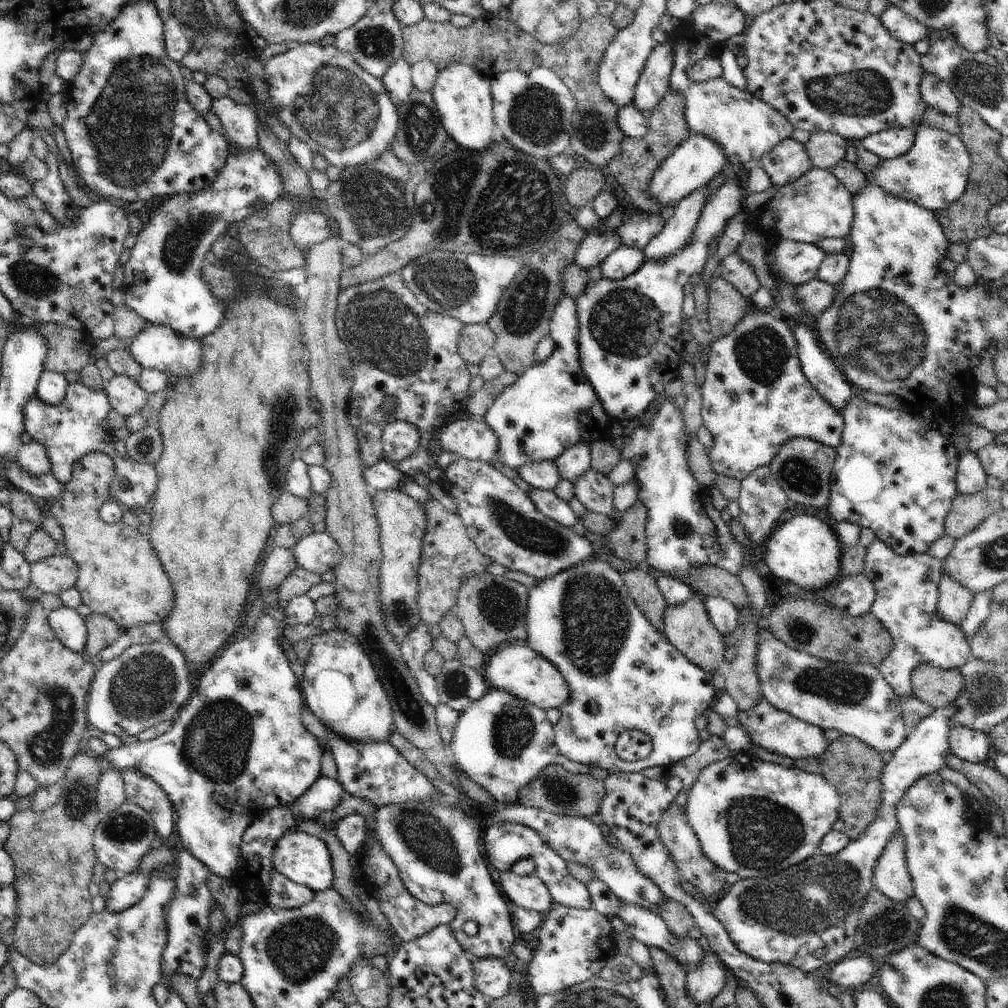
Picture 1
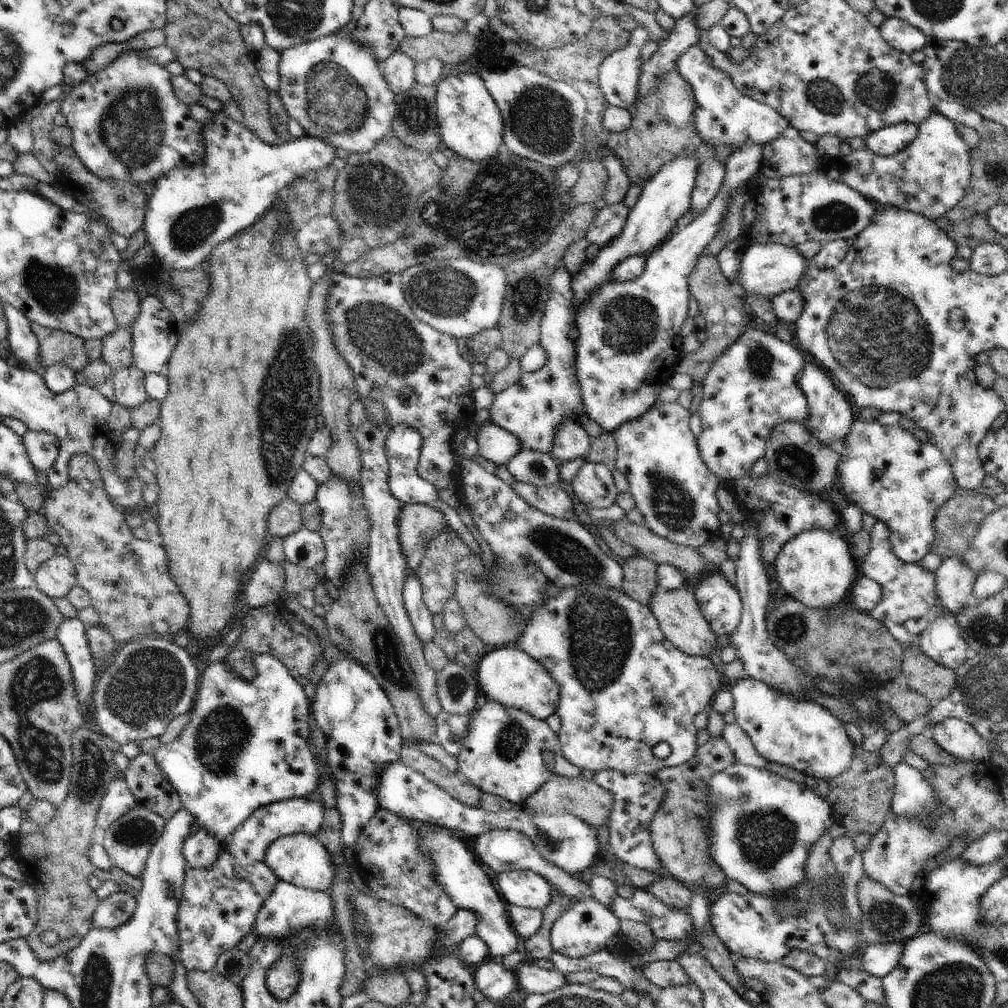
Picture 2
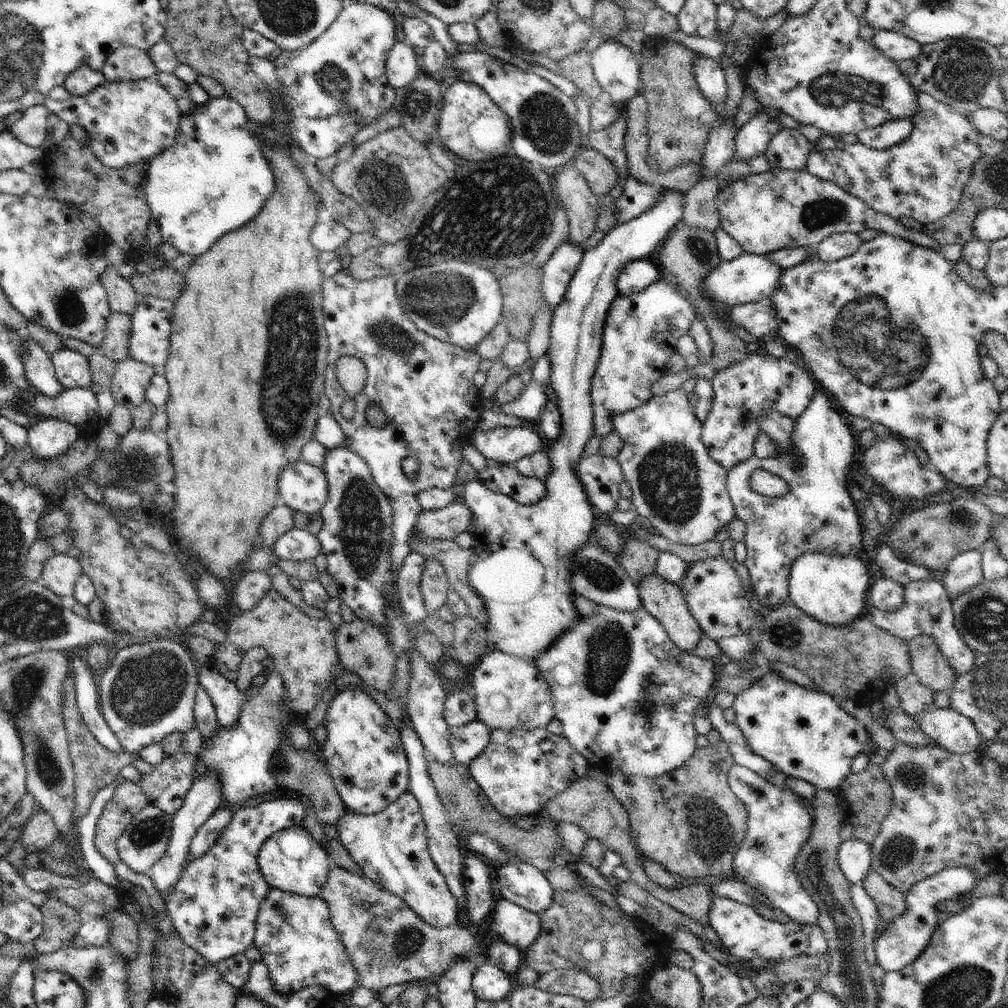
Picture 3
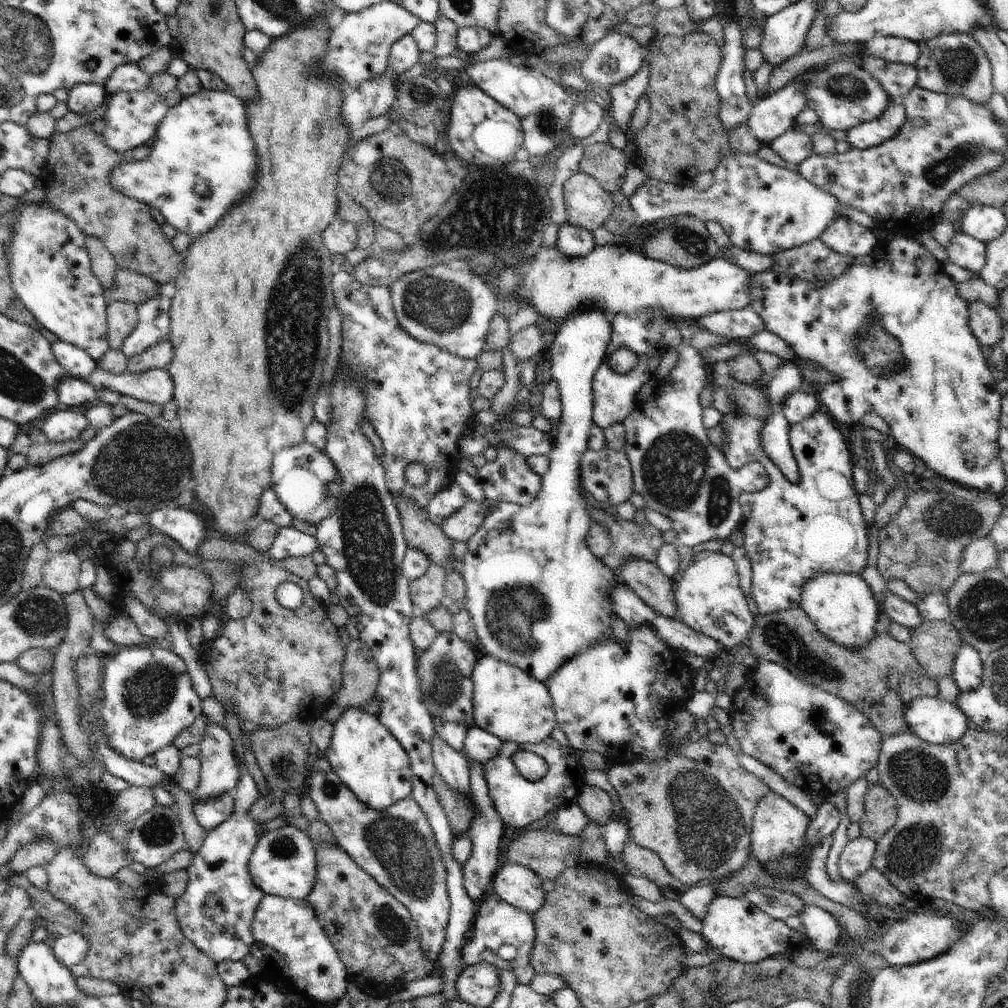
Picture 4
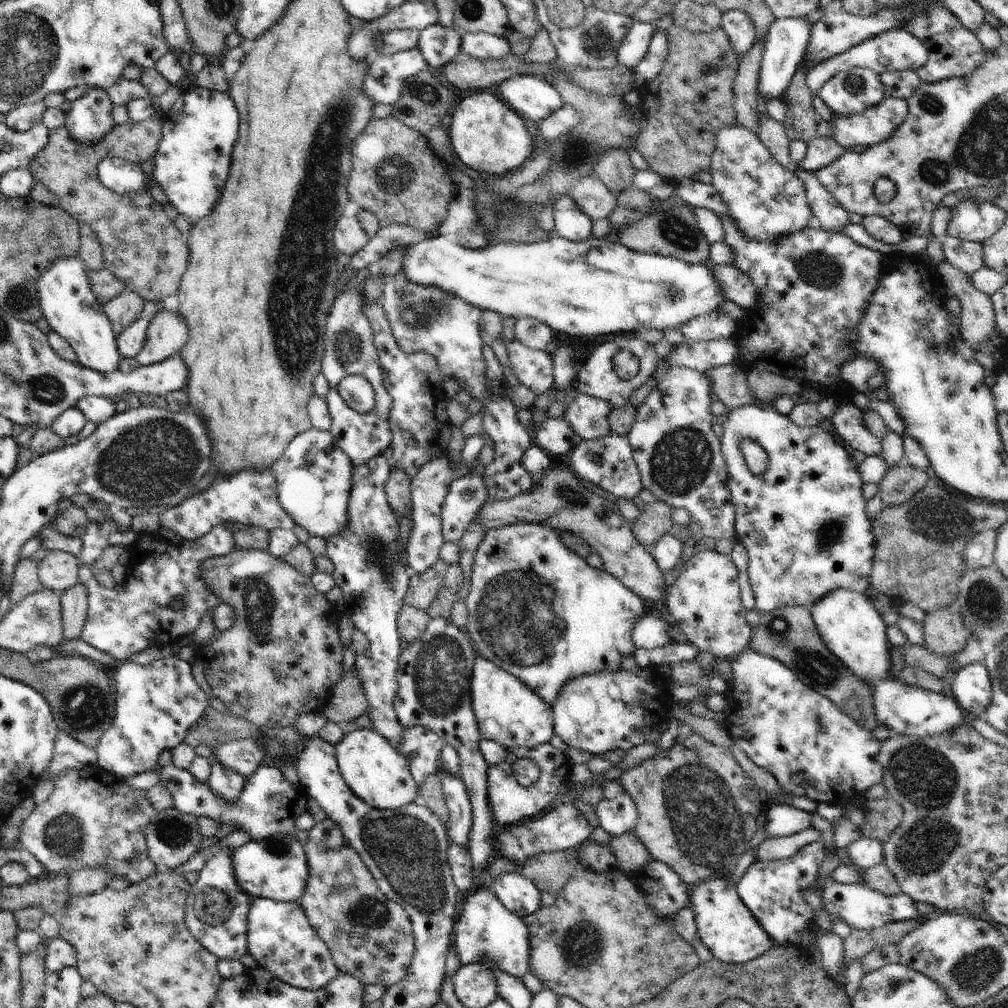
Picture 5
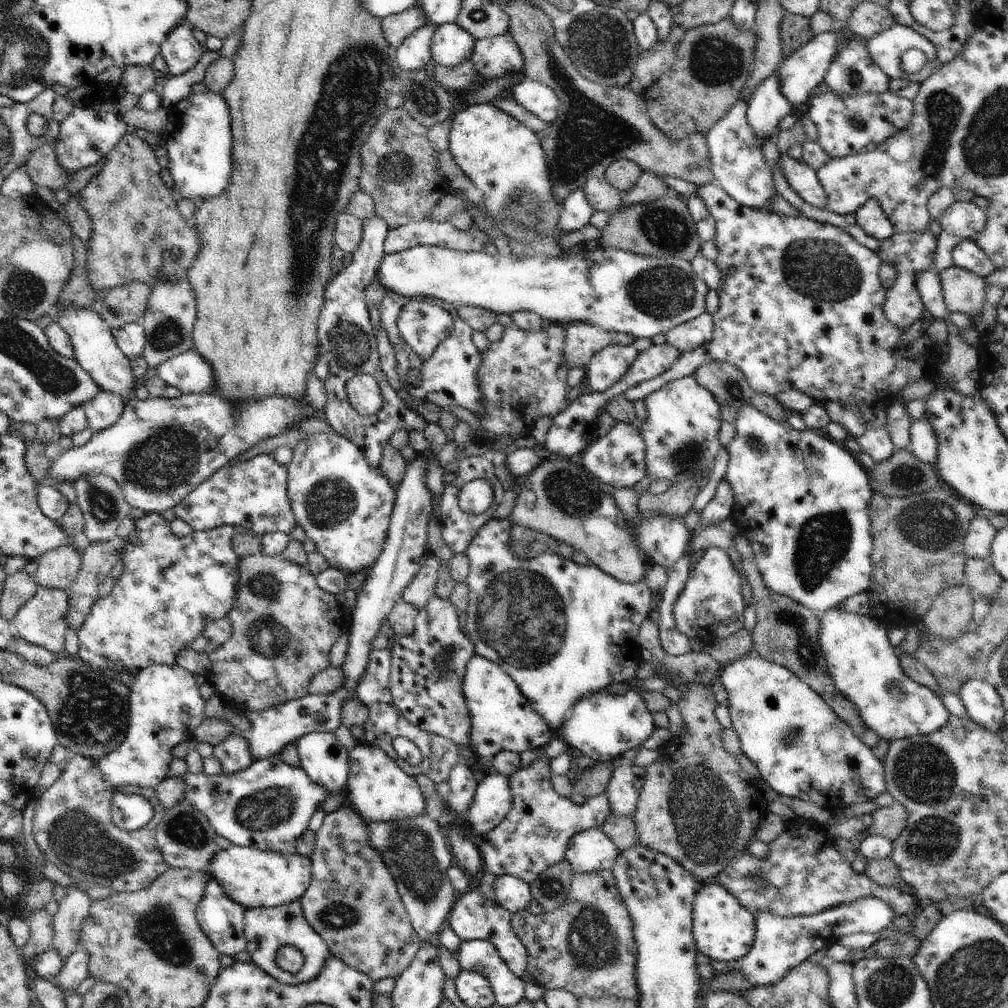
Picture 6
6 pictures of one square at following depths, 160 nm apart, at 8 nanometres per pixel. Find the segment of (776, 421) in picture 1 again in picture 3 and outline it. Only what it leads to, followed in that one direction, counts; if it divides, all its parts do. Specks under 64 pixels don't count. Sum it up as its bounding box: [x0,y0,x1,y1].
[701,353,815,470]

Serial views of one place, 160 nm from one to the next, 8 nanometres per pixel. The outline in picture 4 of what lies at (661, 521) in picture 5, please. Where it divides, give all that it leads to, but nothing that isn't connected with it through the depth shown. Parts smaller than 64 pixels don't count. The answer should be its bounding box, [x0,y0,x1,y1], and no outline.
[601,522,665,571]

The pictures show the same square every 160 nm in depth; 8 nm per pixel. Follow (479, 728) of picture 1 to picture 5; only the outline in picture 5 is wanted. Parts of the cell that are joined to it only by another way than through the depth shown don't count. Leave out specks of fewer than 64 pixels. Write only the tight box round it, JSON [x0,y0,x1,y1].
[487,742,572,827]

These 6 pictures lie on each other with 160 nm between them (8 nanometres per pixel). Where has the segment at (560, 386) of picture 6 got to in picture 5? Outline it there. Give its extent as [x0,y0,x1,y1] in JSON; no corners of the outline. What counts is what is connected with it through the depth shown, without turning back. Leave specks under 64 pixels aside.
[506,338,554,396]

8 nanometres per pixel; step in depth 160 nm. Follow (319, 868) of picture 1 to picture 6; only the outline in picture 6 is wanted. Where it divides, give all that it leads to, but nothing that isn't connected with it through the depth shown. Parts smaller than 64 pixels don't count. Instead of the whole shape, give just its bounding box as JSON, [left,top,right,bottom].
[206,845,311,910]

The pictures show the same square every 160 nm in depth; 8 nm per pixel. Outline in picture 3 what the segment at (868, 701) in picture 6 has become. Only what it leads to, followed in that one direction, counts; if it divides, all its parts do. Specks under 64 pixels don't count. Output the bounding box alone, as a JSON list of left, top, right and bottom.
[789,553,984,754]

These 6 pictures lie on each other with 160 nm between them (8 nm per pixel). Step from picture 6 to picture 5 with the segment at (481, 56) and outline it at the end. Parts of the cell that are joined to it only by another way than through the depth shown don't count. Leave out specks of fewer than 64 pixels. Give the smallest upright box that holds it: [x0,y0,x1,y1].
[461,32,510,60]

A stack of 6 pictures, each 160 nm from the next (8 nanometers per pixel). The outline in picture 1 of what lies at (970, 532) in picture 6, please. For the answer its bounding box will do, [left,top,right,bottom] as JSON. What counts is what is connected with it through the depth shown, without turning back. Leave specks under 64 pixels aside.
[937,574,975,625]

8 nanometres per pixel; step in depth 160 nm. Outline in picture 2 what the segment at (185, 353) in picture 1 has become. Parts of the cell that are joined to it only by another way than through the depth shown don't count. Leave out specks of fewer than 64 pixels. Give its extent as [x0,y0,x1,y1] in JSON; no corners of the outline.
[131,295,177,373]

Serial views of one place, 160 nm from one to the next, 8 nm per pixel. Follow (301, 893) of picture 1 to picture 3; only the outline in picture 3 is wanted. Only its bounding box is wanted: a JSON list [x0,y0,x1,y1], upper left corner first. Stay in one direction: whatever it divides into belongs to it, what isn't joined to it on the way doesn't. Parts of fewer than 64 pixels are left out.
[253,889,358,999]

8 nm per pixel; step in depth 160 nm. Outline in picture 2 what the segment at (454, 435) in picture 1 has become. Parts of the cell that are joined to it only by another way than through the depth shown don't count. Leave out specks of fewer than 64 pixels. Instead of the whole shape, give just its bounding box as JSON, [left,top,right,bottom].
[467,422,521,465]

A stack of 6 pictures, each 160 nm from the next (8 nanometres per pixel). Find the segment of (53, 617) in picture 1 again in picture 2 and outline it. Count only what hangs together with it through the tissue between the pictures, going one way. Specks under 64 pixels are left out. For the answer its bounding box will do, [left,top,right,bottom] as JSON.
[57,618,104,734]

